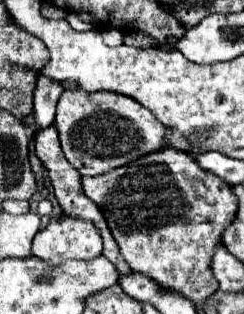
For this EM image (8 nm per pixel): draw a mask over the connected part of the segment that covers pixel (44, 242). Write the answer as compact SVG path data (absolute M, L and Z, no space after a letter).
M59 214L33 238L33 254L51 264L63 260L93 260L101 256L101 252L101 234L85 218Z

